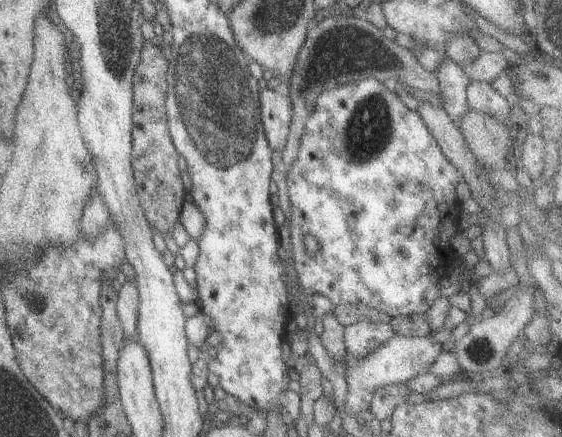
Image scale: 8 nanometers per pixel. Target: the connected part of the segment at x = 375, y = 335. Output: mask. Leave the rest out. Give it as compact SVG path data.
M357 321L347 325L342 332L346 358L362 359L393 335L393 329L388 322Z

